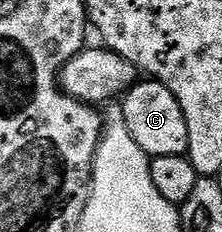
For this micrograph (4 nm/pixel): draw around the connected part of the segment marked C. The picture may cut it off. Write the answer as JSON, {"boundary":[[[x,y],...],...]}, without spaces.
{"boundary":[[[139,80],[123,95],[121,109],[125,128],[129,128],[129,136],[137,140],[137,148],[141,148],[154,160],[156,158],[181,158],[189,148],[189,127],[185,124],[185,112],[181,104],[177,104],[177,96],[165,88],[165,84],[154,80]]]}

